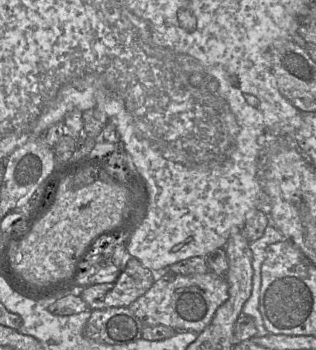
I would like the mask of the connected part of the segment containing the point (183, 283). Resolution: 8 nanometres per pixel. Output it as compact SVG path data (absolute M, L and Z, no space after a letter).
M168 271L128 308L144 326L164 325L175 331L202 332L211 322L217 308L228 299L228 282L208 271L203 274L181 275Z

